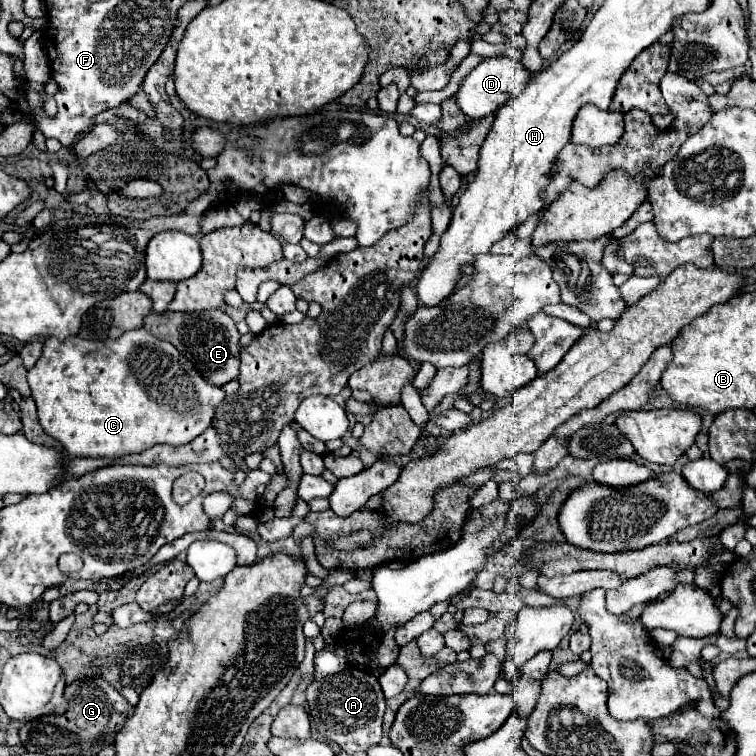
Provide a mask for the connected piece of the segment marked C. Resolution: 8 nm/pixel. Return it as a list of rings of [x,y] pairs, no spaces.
[[[143,327],[101,343],[81,337],[67,337],[65,341],[47,337],[39,361],[27,371],[27,381],[43,431],[57,439],[69,457],[119,459],[157,443],[185,445],[209,427],[215,407],[225,397],[225,391],[203,381],[199,371],[169,341],[151,335]]]

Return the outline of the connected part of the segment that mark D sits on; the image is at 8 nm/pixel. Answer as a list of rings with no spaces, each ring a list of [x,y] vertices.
[[[511,57],[485,59],[459,85],[459,91],[455,93],[457,95],[457,103],[459,103],[461,111],[465,115],[469,115],[471,119],[485,117],[485,115],[497,111],[501,105],[505,105],[505,101],[511,101],[513,95],[519,95],[527,87],[531,77],[533,77],[533,73],[529,69],[525,69],[523,61],[515,61]]]

